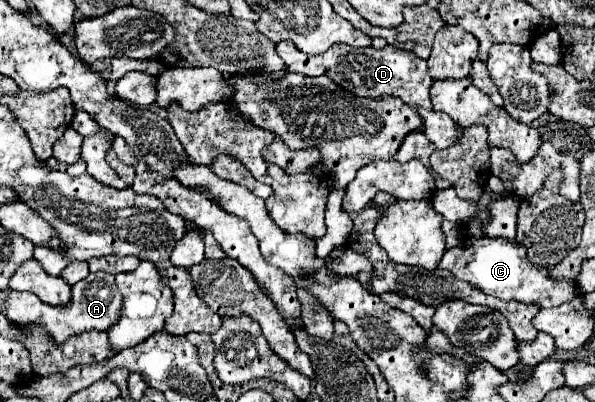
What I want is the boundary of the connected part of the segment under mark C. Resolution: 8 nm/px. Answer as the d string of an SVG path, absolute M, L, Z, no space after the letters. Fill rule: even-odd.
M476 238L470 242L462 242L444 254L438 268L450 270L458 280L470 282L472 286L480 288L484 294L496 296L500 300L534 302L540 308L552 308L570 302L578 294L578 288L574 284L556 282L548 278L546 268L538 268L530 264L526 256L526 248L506 238ZM522 262L524 262L524 270L522 270Z

